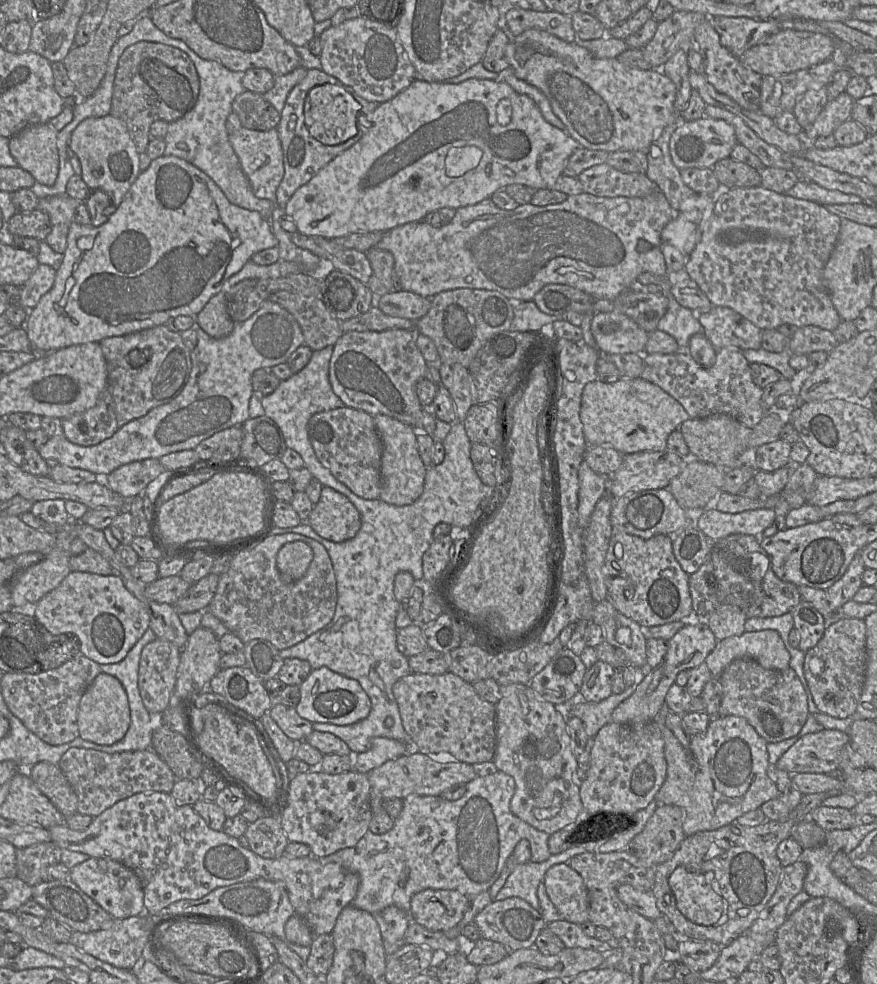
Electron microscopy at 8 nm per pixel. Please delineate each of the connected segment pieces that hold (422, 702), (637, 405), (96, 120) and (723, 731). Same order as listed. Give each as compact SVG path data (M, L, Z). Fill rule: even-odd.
M411 672L400 678L392 688L399 707L402 725L413 743L413 750L429 755L436 760L440 755L452 755L457 761L477 764L493 761L496 748L496 708L483 700L472 684L452 672L442 675Z
M641 377L620 378L613 383L599 380L588 382L582 391L579 417L588 445L611 447L623 455L641 451L666 450L668 436L679 429L683 422L690 419L684 407L675 398Z
M111 114L86 118L73 131L70 149L79 158L82 179L90 190L103 190L111 199L111 203L118 207L141 173L140 154L125 122Z
M664 703L654 719L664 739L664 755L667 763L666 780L656 794L655 801L659 805L674 805L683 810L683 831L686 837L702 831L716 830L736 822L745 813L779 797L773 781L773 769L769 766L767 742L746 719L738 716L712 717L707 730L693 735L689 749L685 749L665 725L665 718L669 712L671 711Z

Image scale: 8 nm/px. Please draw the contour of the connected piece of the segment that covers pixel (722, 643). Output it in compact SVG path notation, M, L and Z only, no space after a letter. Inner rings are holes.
M775 630L745 631L719 640L705 663L711 676L719 678L726 666L738 658L751 658L769 670L790 668L790 654Z

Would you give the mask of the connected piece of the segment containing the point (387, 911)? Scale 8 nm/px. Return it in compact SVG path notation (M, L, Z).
M388 906L372 915L379 925L387 956L405 945L405 932L411 922L410 913L396 906Z

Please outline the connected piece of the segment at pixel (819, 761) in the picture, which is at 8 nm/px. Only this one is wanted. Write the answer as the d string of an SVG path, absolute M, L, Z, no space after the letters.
M823 729L819 732L806 734L779 758L774 768L784 770L789 774L837 774L841 762L841 752L848 741L847 732L835 729Z

